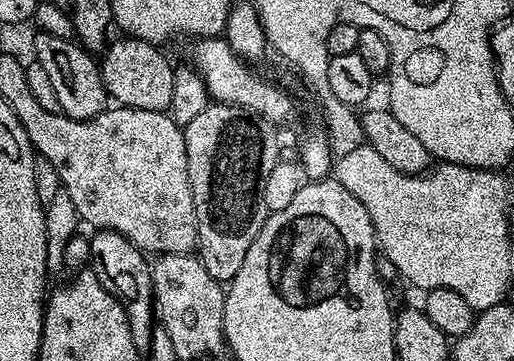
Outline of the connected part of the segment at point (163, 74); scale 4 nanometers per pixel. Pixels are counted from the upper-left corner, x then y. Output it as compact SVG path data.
M136 37L120 38L114 38L99 59L106 96L114 104L123 107L168 112L171 89L175 89L174 64L169 64L168 57L161 52L164 50L156 43L148 43L146 39Z

